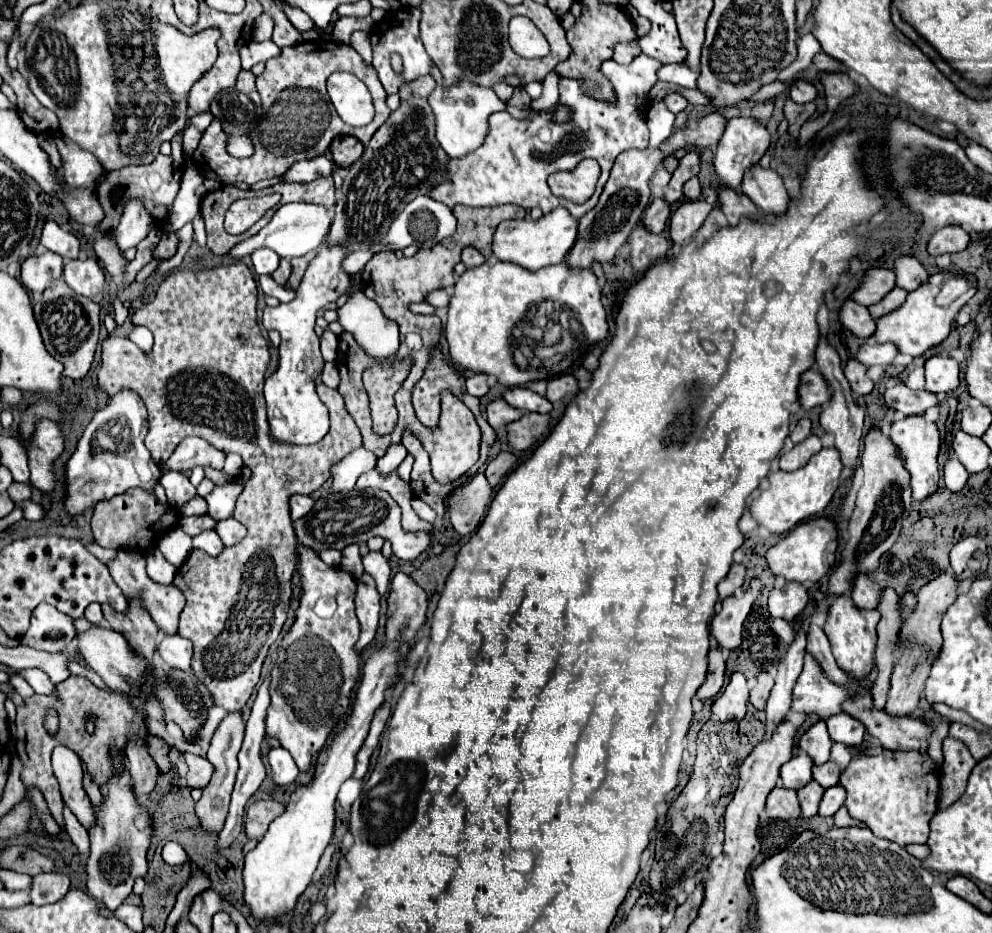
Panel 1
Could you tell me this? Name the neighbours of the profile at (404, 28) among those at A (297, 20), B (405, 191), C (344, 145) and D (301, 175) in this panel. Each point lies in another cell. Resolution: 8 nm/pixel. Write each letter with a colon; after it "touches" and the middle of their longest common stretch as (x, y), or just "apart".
A: apart
B: touches (411, 81)
C: apart
D: apart

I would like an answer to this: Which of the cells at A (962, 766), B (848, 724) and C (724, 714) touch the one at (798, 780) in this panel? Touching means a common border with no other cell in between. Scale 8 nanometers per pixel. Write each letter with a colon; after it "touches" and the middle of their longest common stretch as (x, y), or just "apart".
A: apart
B: apart
C: apart

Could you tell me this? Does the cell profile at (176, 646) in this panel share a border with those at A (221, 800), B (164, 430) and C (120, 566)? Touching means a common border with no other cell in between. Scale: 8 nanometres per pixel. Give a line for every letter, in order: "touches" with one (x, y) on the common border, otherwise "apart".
A: apart
B: touches (192, 648)
C: touches (169, 634)

